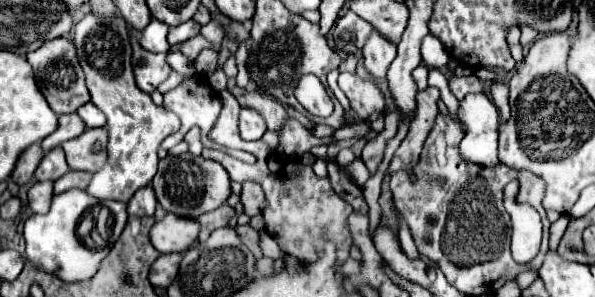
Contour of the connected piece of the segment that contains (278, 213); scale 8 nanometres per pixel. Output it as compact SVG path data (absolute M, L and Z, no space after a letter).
M220 91L218 97L222 99L222 113L218 123L214 125L210 137L220 143L222 147L228 149L244 149L248 153L254 153L258 157L258 161L254 165L248 165L236 157L230 157L224 151L216 151L216 149L204 149L202 155L206 159L214 159L218 161L228 173L232 181L256 181L262 185L264 193L266 193L266 209L264 209L264 221L266 221L266 233L272 235L276 239L276 243L280 245L280 249L288 255L298 257L302 263L310 263L316 261L322 253L320 253L320 245L324 241L332 241L336 245L336 269L340 271L340 267L346 263L346 259L350 257L350 247L352 247L352 237L346 225L348 215L354 211L352 205L348 205L342 197L338 197L338 193L334 193L332 185L328 179L320 179L314 175L312 167L298 167L294 165L294 161L284 161L284 159L276 159L268 147L262 141L244 141L238 133L238 113L240 113L240 103L236 101L236 97L230 91Z

